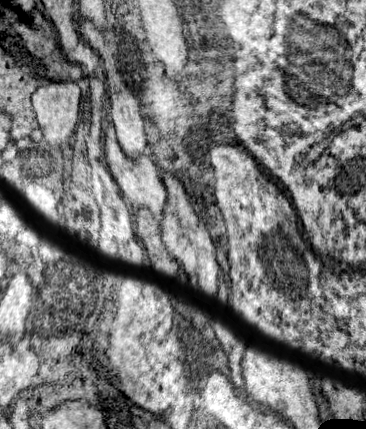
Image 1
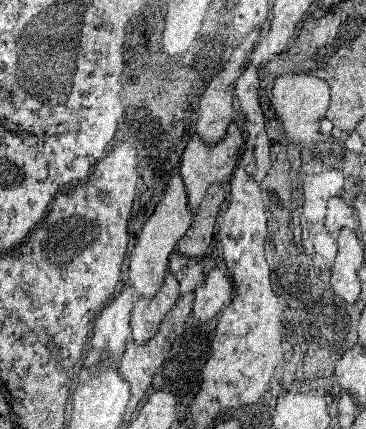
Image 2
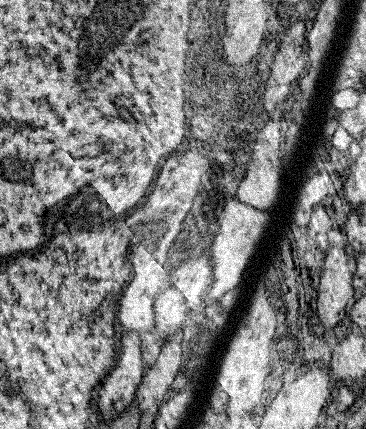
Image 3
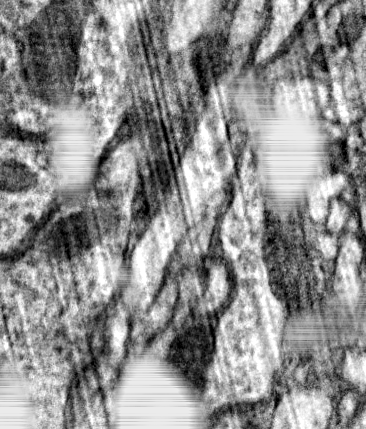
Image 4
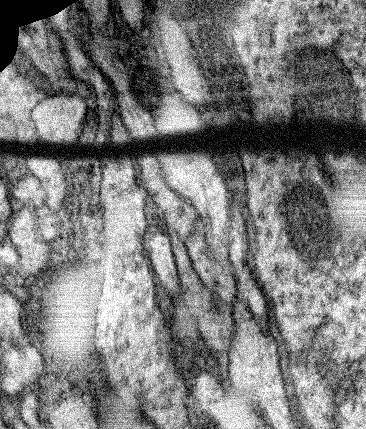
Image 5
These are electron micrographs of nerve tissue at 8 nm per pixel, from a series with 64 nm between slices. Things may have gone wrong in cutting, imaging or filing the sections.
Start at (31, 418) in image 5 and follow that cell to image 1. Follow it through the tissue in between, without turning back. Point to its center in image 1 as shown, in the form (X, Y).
(20, 419)

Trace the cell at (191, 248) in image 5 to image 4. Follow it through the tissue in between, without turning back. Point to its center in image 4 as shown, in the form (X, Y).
(143, 326)

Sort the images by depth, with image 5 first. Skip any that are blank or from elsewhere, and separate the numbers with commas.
5, 1, 2, 4, 3

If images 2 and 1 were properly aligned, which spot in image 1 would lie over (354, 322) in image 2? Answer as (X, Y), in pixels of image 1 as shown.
(33, 295)

